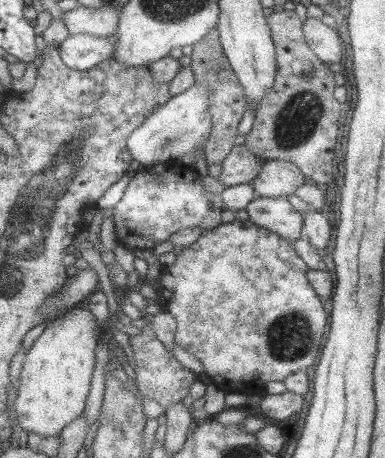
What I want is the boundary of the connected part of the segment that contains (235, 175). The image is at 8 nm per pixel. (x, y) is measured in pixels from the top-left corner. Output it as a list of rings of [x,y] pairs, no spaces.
[[[236,145],[222,162],[222,172],[218,178],[226,186],[249,184],[260,175],[263,159],[257,157],[243,145]]]

